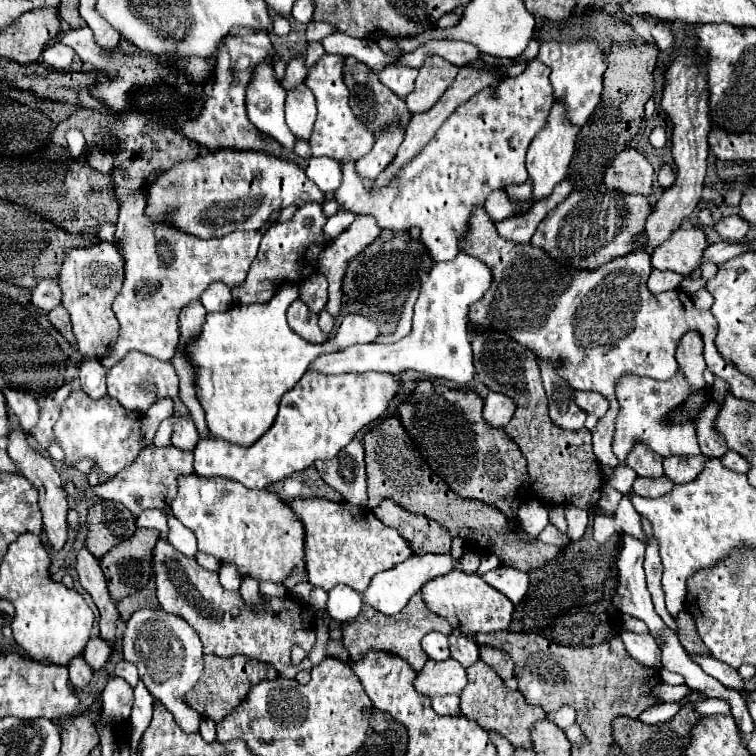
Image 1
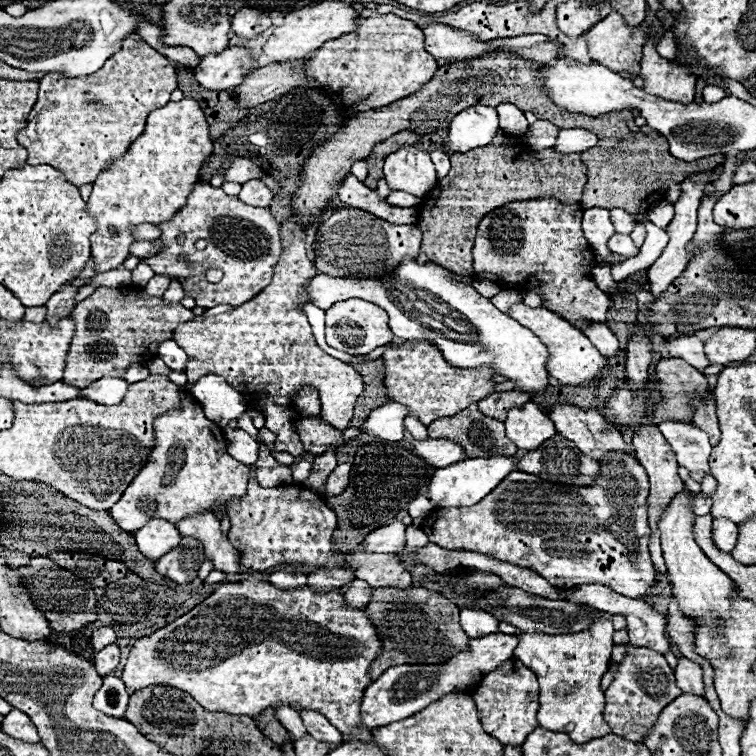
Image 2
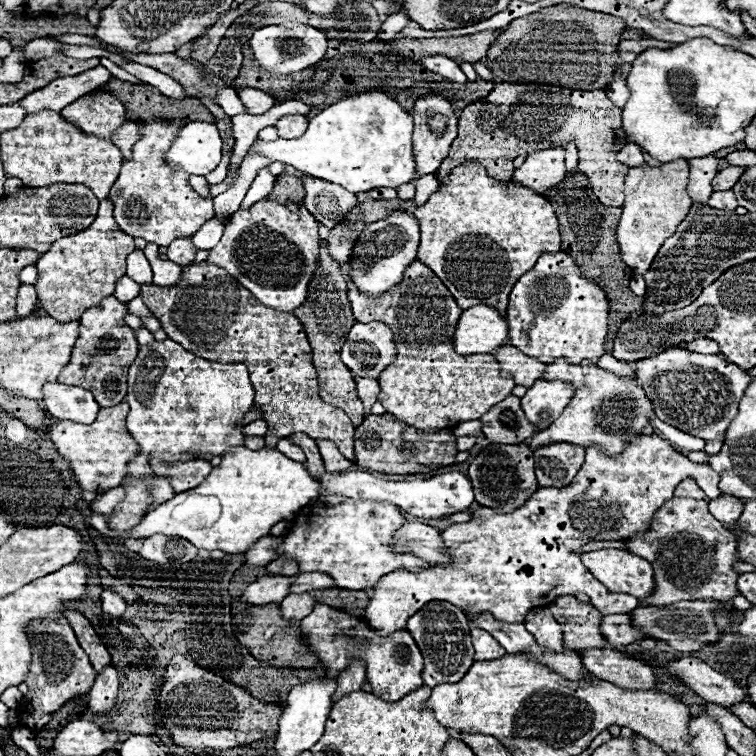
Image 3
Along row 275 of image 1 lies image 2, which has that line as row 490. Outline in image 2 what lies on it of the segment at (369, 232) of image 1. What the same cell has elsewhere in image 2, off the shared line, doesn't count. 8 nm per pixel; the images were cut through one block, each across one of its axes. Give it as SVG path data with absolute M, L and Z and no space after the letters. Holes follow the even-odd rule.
M344 462L344 464L338 464L334 468L334 472L328 476L326 480L326 486L324 486L324 494L326 496L332 496L332 494L342 494L350 482L350 468L352 464L350 462Z

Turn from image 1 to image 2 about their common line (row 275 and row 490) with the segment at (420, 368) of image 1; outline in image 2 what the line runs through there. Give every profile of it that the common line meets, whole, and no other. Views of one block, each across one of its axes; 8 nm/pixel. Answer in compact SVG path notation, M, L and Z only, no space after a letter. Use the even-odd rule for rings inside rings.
M500 456L500 458L470 458L456 462L446 468L438 468L428 486L428 498L434 508L452 508L452 506L472 506L480 502L488 492L492 492L512 470L516 470L518 456Z

